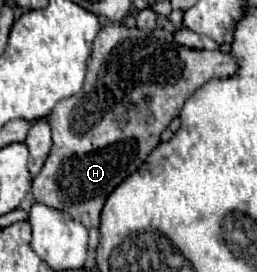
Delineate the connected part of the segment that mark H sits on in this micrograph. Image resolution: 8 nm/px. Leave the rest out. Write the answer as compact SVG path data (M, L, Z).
M123 23L105 25L93 43L83 89L77 95L59 101L47 117L53 131L53 149L41 173L33 179L35 201L67 211L85 227L99 227L101 209L109 193L145 163L149 153L161 143L161 133L175 117L179 117L185 101L207 81L233 77L237 75L237 69L239 65L229 53L187 49L165 29L143 31L137 27L127 29Z

